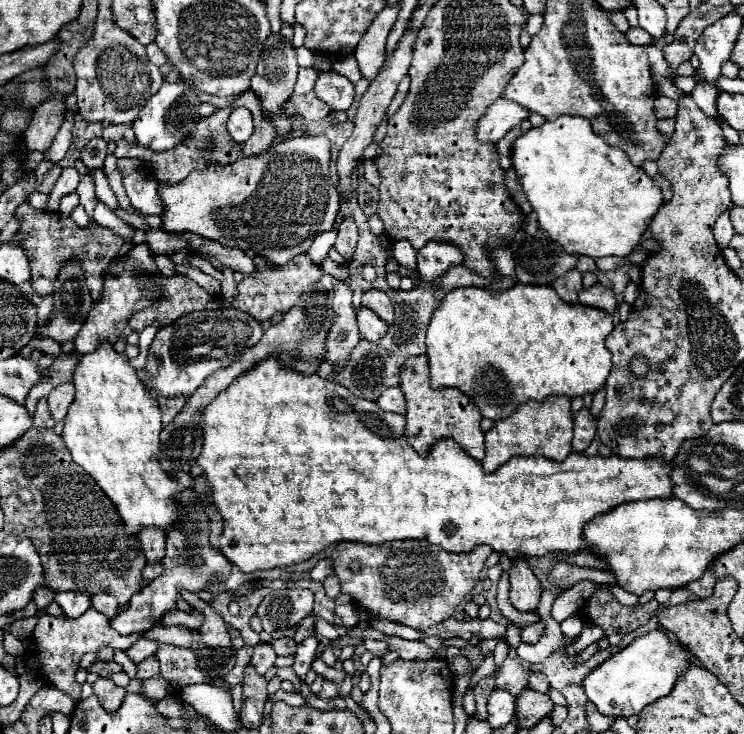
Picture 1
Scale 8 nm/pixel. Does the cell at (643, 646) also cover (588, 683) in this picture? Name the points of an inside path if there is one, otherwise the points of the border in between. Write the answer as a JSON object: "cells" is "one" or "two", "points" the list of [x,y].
{"cells":"one","points":[[601,683]]}

